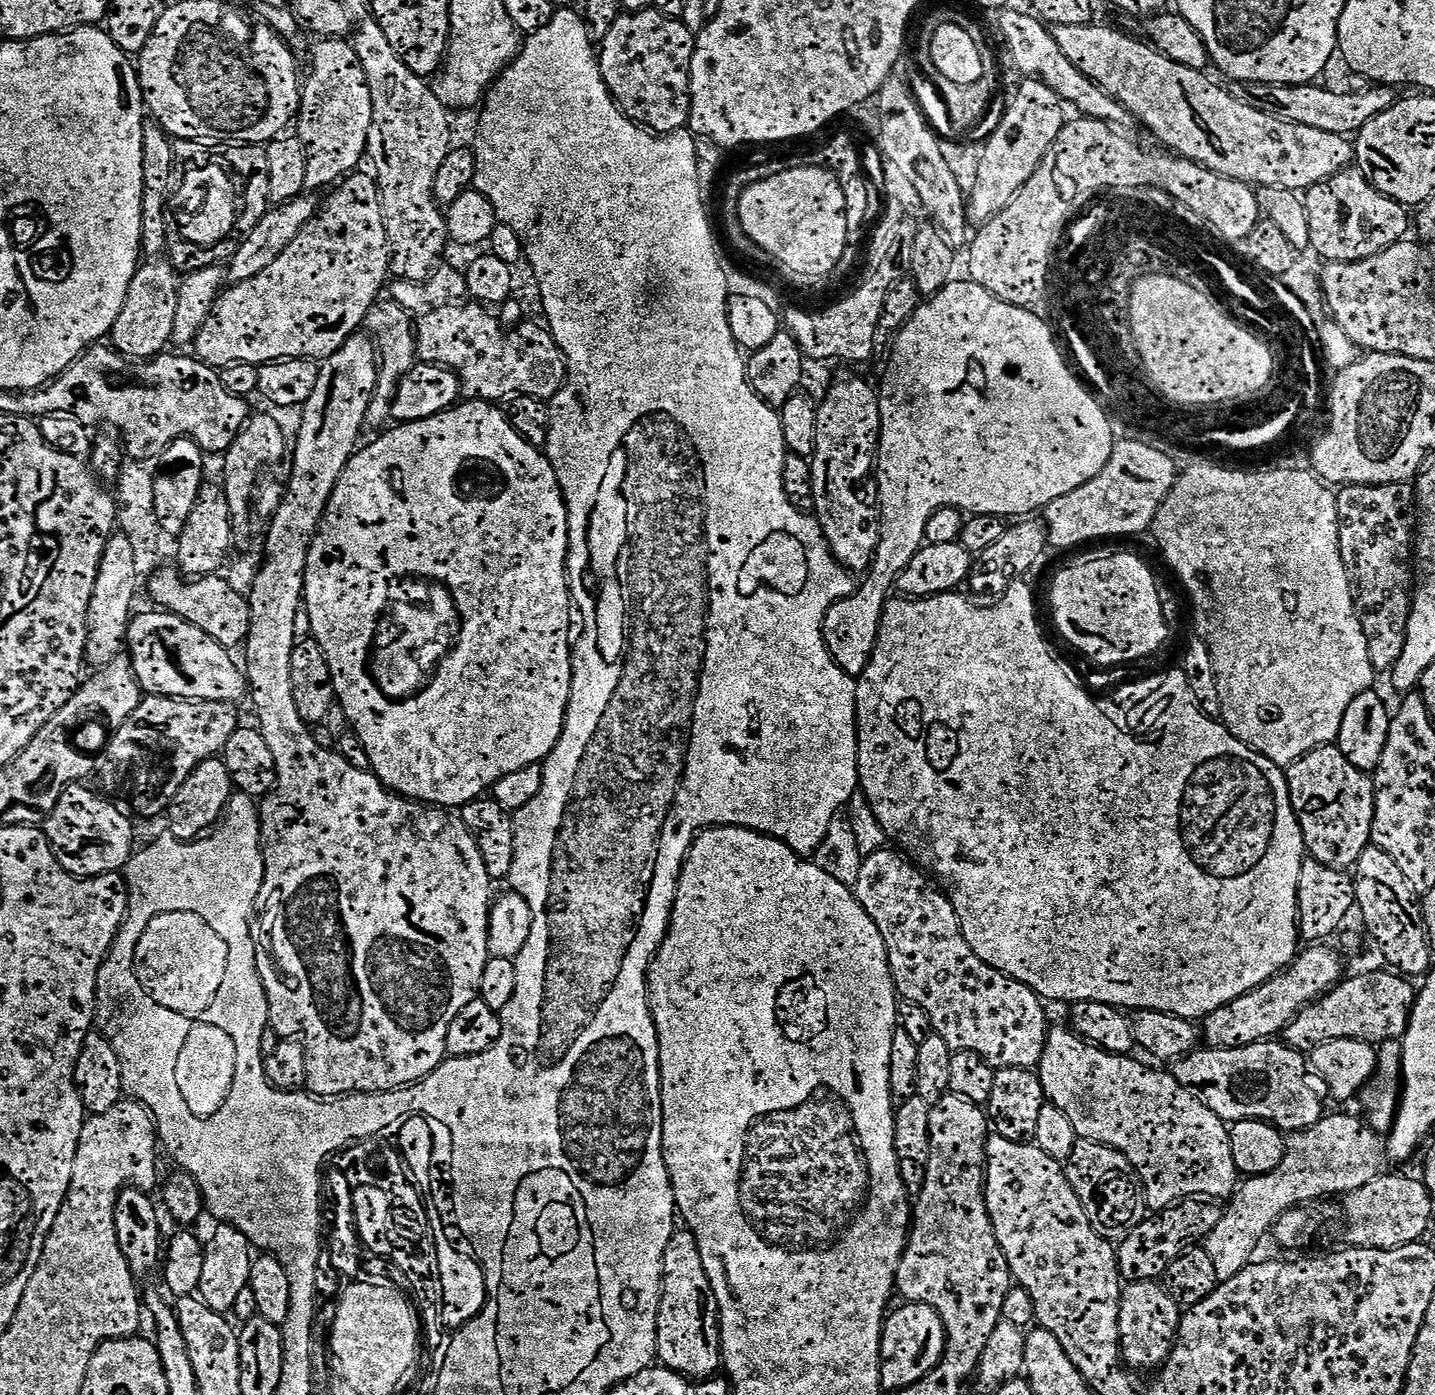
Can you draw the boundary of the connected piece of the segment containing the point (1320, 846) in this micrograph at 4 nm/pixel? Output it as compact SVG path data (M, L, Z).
M1325 746L1323 748L1315 748L1312 753L1308 756L1305 756L1303 760L1299 761L1298 769L1300 768L1300 792L1298 788L1298 800L1304 803L1304 816L1299 817L1298 824L1301 829L1306 833L1308 831L1308 836L1312 839L1312 852L1321 860L1324 864L1329 864L1332 868L1348 868L1351 864L1356 864L1364 856L1364 851L1368 848L1368 843L1372 840L1372 827L1377 827L1378 824L1378 808L1376 812L1376 788L1372 785L1373 777L1369 773L1364 772L1361 768L1356 767L1352 763L1351 759L1346 755L1345 749L1344 752L1340 749L1340 746Z

